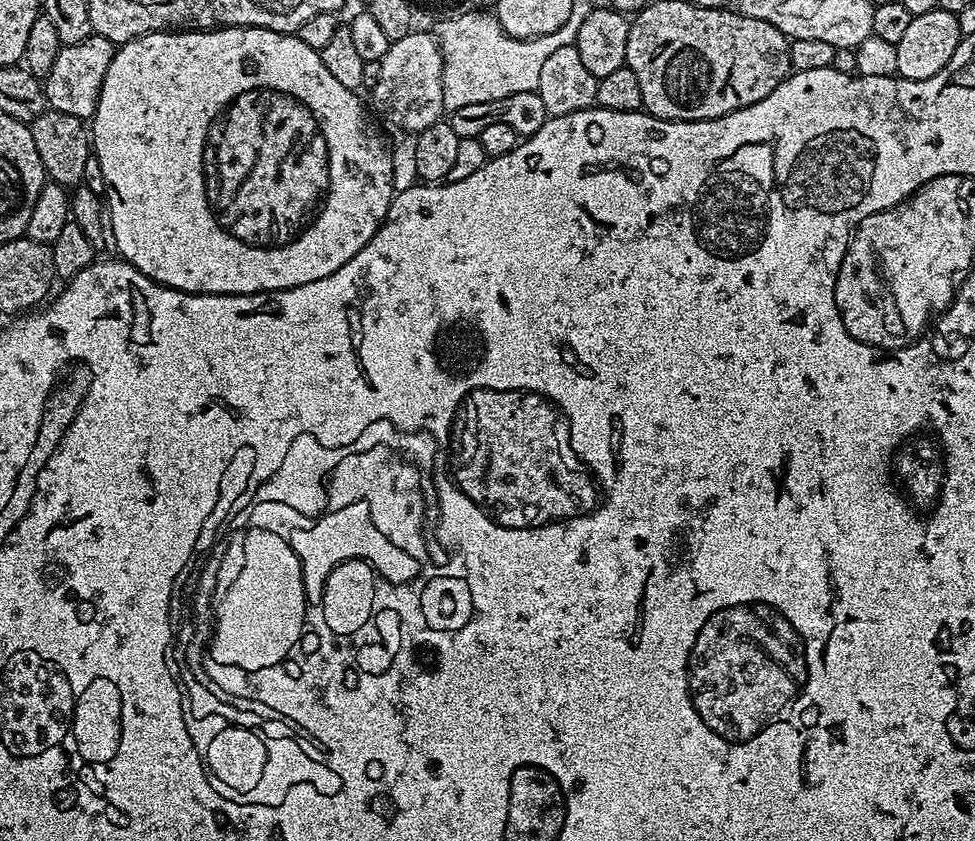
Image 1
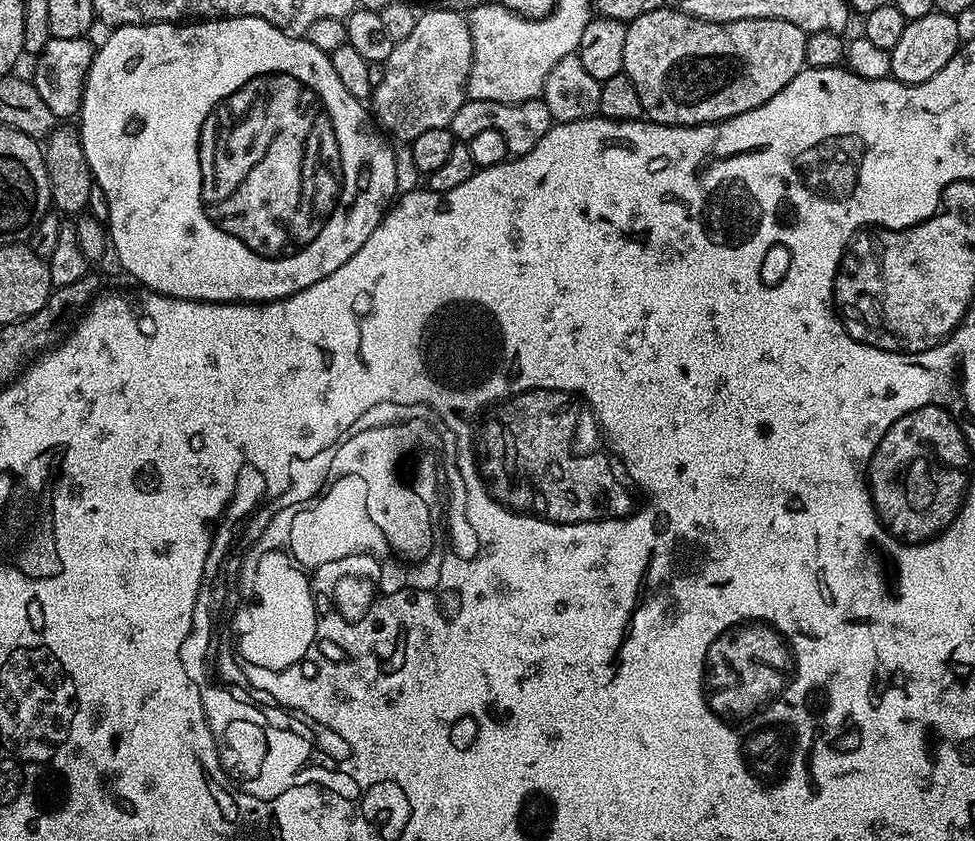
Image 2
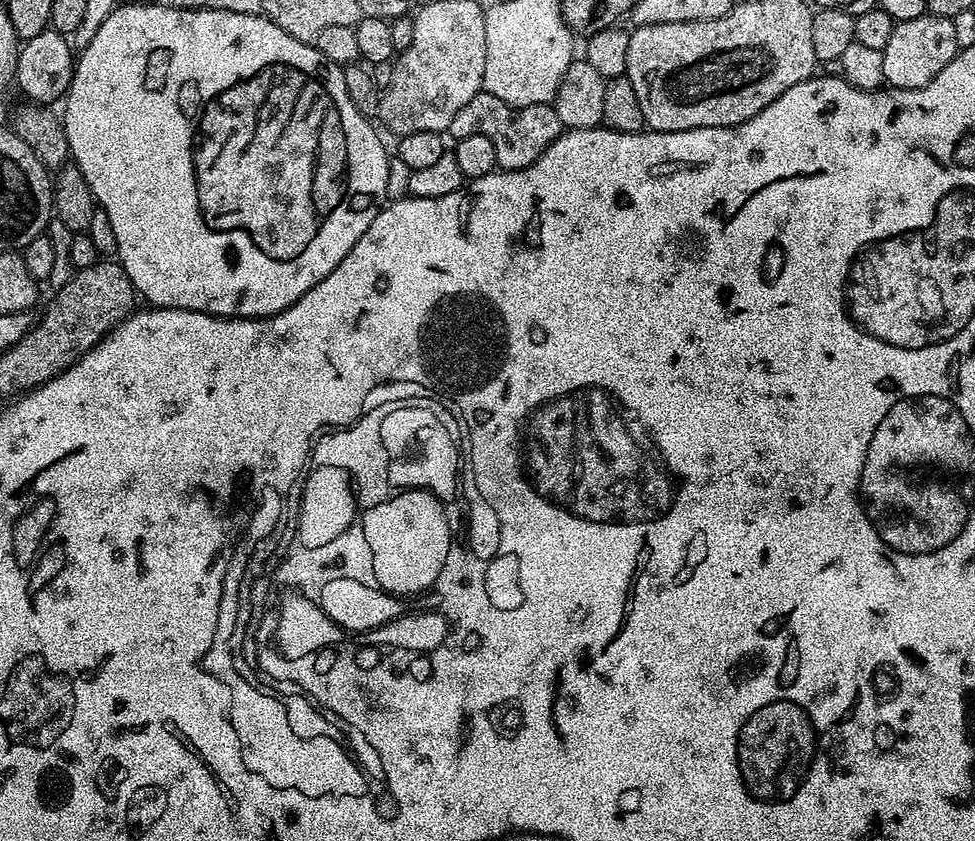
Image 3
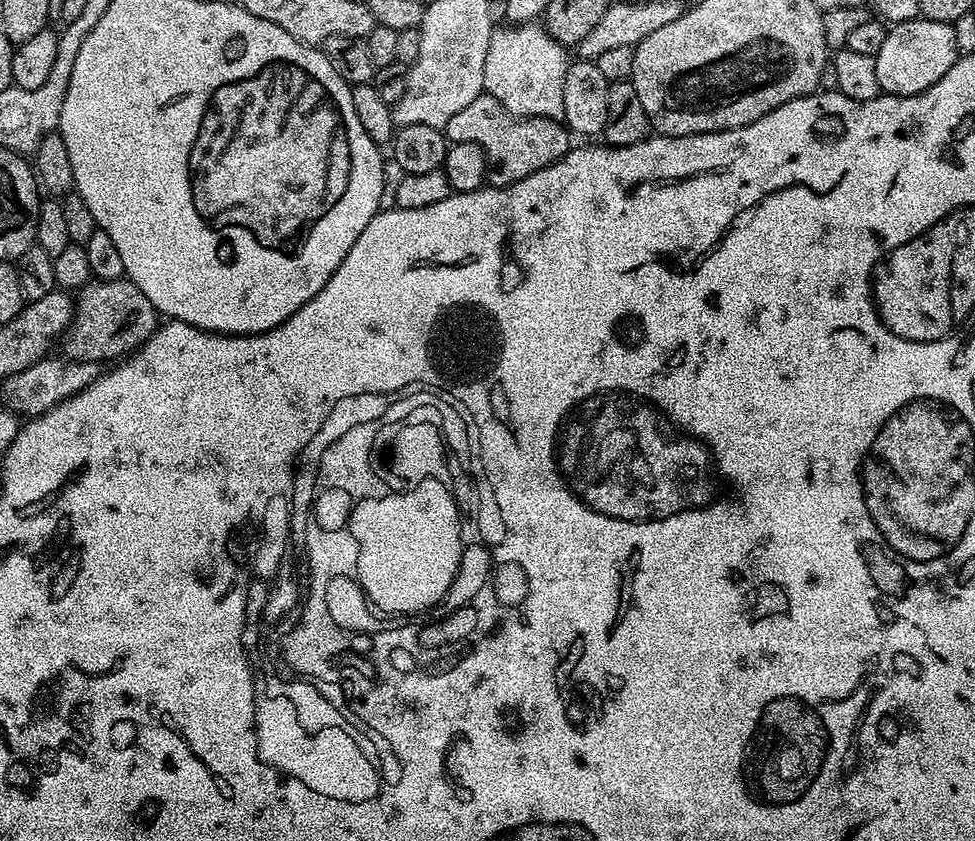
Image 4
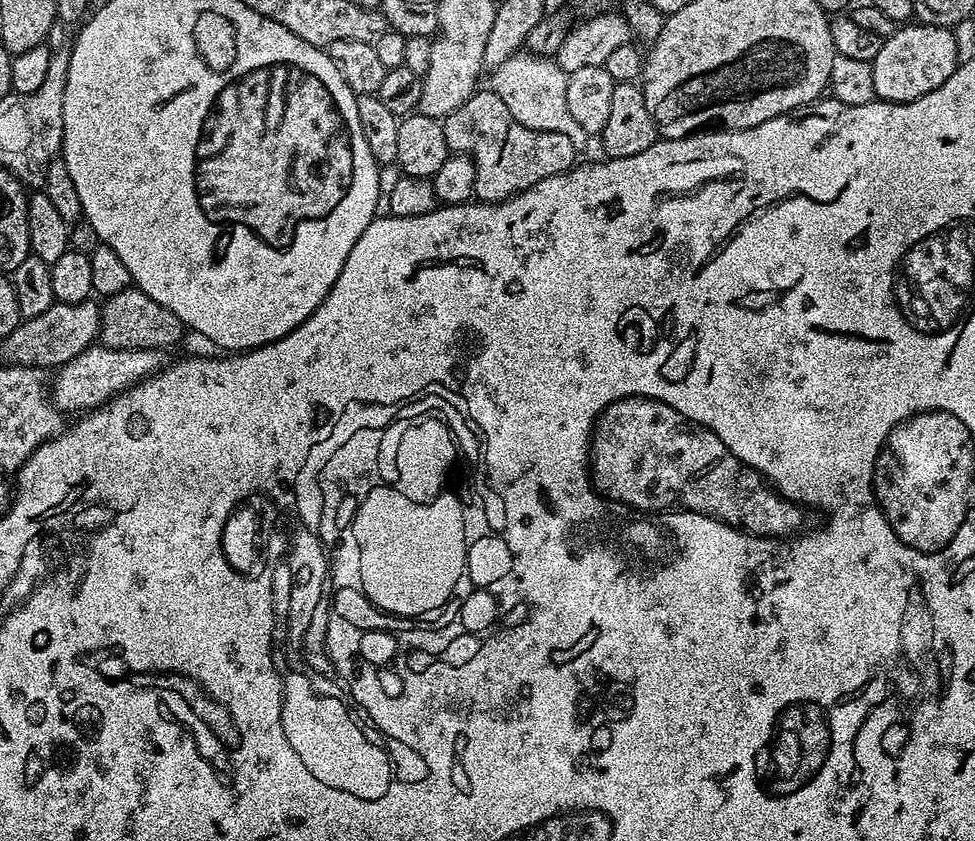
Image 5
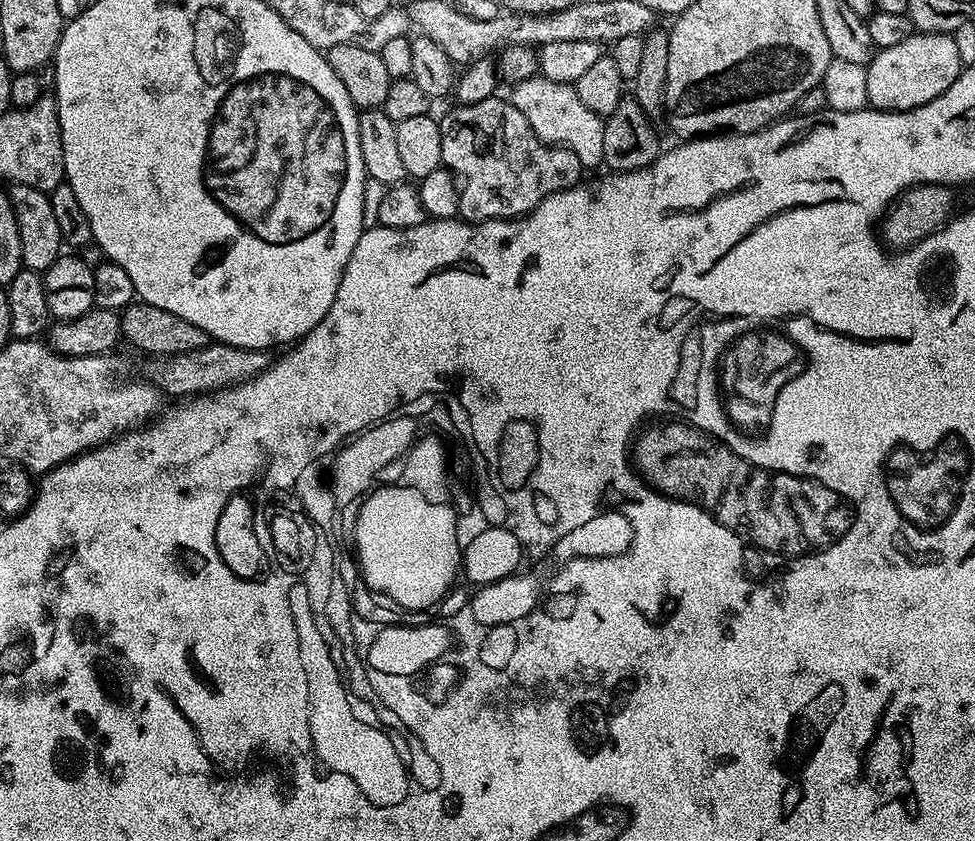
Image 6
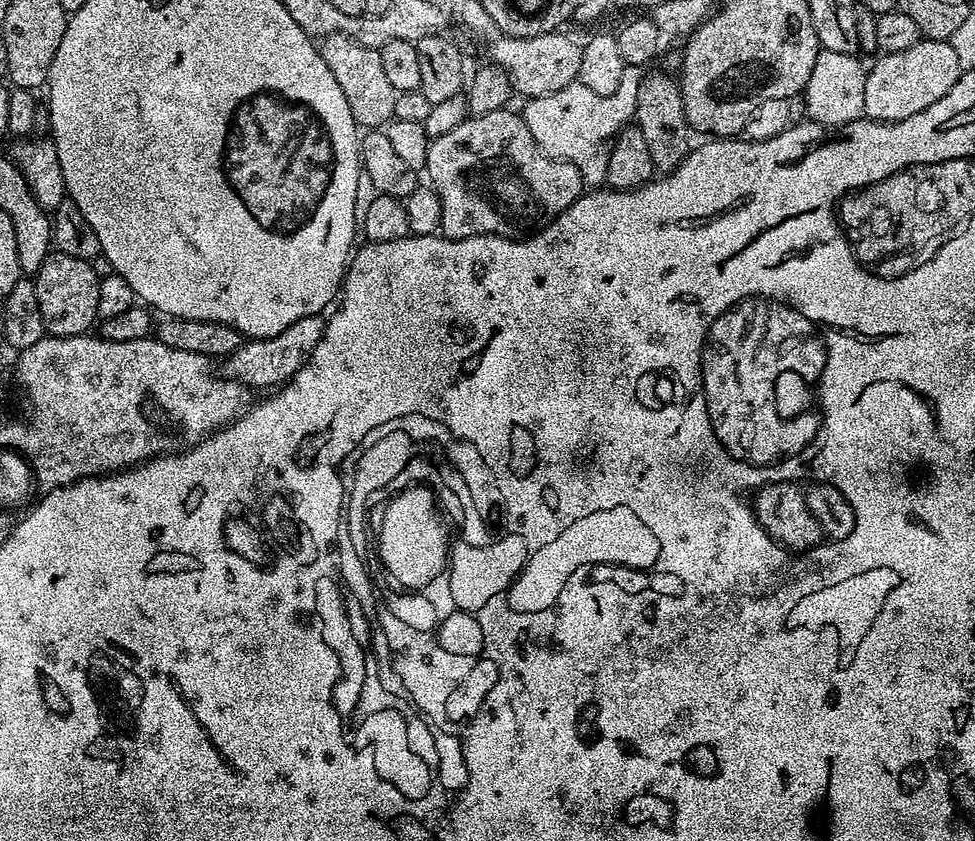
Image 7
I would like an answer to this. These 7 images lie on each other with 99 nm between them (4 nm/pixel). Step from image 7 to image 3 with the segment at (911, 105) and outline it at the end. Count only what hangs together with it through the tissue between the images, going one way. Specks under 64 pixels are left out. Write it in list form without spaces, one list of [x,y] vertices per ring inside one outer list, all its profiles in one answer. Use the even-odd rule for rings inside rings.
[[[931,14],[901,20],[894,26],[894,34],[890,34],[890,42],[886,42],[882,52],[882,74],[891,87],[921,88],[956,57],[957,51],[952,20]]]

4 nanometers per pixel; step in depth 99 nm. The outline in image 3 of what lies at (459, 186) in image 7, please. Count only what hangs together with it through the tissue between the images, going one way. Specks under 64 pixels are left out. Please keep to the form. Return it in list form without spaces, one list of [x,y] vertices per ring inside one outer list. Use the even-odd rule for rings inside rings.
[[[481,91],[454,114],[454,122],[450,122],[447,135],[452,138],[469,136],[470,134],[486,134],[490,142],[494,142],[497,169],[509,172],[522,170],[530,166],[559,138],[562,125],[555,107],[552,104],[535,104],[525,108],[511,108],[502,98],[494,98],[494,94]]]

